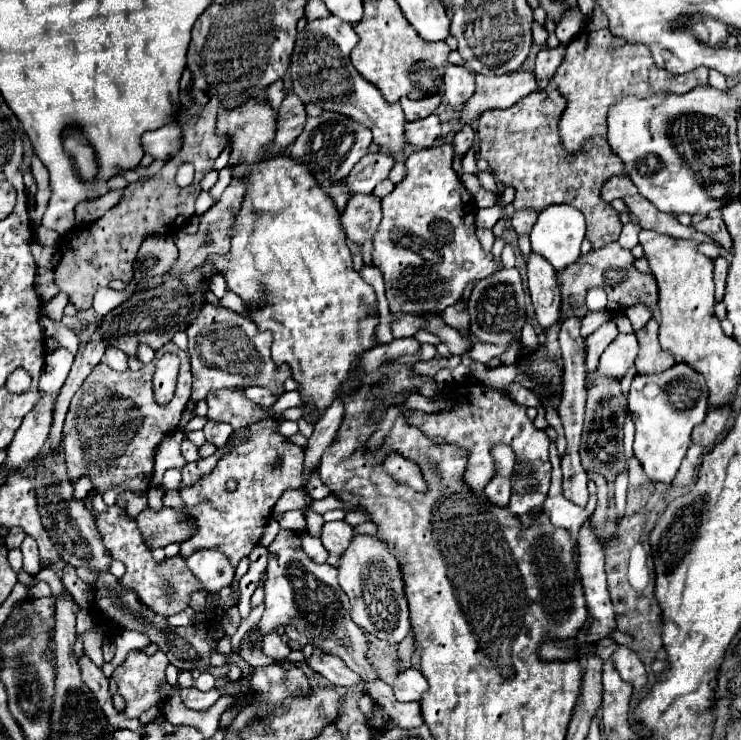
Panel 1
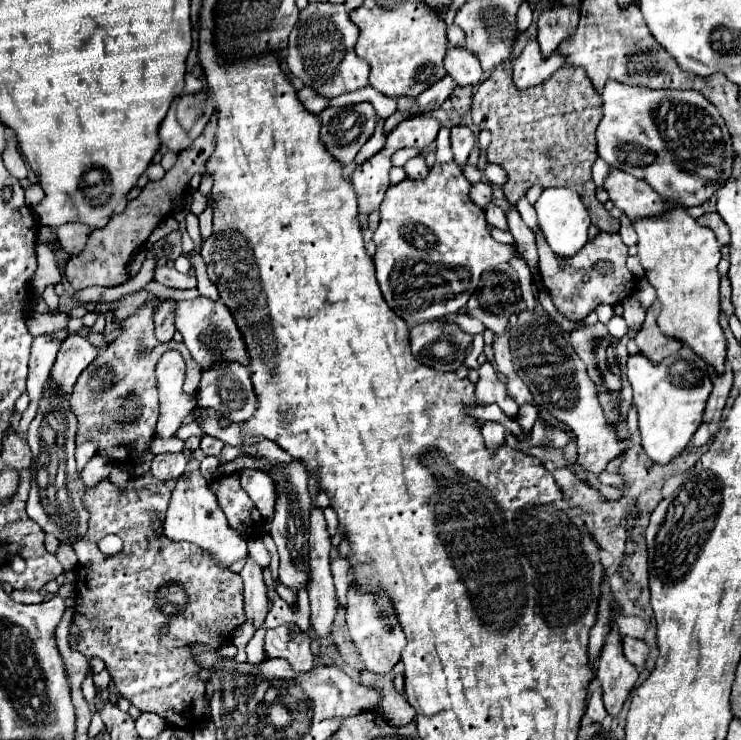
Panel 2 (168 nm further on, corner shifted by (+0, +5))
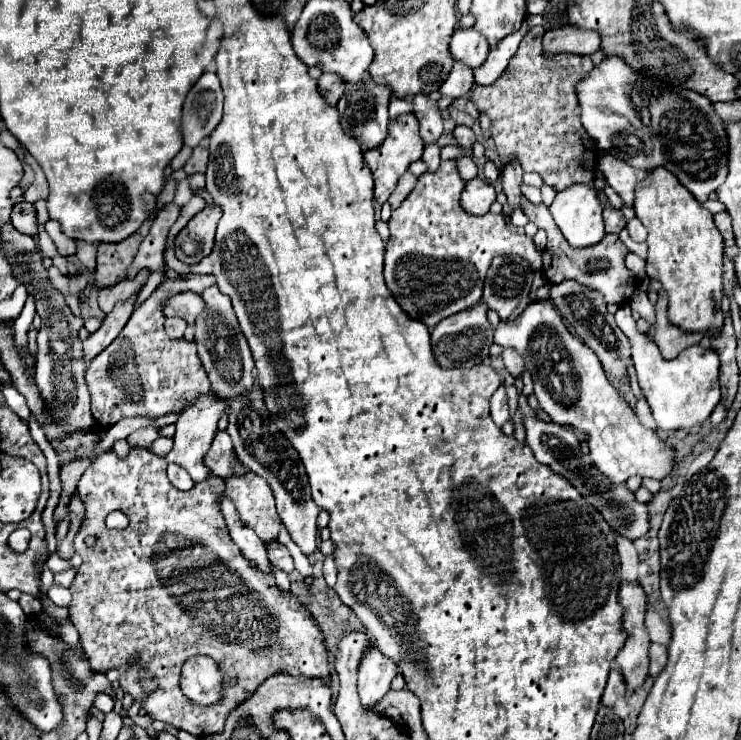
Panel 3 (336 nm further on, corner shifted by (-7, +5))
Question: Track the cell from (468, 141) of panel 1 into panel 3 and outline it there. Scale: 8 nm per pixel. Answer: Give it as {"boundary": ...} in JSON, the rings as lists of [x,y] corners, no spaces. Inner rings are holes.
{"boundary":[[[458,125],[458,127],[454,129],[454,139],[456,139],[456,143],[458,143],[462,149],[466,149],[466,147],[474,145],[474,131],[472,131],[470,127]]]}

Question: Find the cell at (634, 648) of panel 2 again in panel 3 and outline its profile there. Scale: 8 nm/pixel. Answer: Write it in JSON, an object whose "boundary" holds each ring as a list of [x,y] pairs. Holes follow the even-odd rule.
{"boundary":[[[652,643],[650,645],[650,675],[658,677],[658,673],[666,667],[668,661],[668,647]]]}

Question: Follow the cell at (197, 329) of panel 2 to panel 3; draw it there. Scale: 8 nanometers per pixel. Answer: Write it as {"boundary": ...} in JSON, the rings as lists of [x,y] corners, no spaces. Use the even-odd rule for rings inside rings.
{"boundary":[[[190,291],[178,293],[166,301],[162,311],[166,317],[182,317],[188,325],[194,325],[198,313],[202,313],[202,297]]]}

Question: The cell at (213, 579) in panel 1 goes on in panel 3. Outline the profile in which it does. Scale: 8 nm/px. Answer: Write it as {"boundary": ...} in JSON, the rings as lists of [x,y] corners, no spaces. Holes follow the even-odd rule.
{"boundary":[[[208,393],[208,395],[200,395],[198,399],[194,399],[186,409],[182,409],[182,413],[178,415],[178,421],[176,421],[176,435],[174,435],[174,444],[172,451],[170,451],[165,459],[168,463],[176,463],[180,467],[184,467],[190,477],[194,479],[194,483],[198,481],[204,481],[210,471],[206,469],[202,457],[204,453],[210,449],[210,443],[214,439],[214,433],[218,431],[218,421],[220,417],[224,415],[224,411],[228,409],[228,401],[216,397],[214,393]]]}

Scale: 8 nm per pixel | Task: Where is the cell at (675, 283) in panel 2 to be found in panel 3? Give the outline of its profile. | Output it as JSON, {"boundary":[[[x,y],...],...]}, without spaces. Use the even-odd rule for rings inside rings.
{"boundary":[[[656,167],[648,171],[648,177],[638,183],[636,197],[634,197],[634,211],[636,217],[648,229],[648,261],[646,273],[650,279],[658,279],[668,293],[668,319],[688,331],[702,331],[710,333],[710,329],[718,329],[722,325],[722,249],[724,241],[720,231],[712,221],[712,213],[702,207],[702,203],[694,201],[694,195],[666,169]]]}

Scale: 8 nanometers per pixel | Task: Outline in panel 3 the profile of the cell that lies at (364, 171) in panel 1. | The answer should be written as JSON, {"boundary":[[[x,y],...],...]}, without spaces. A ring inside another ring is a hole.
{"boundary":[[[418,93],[412,99],[412,115],[420,123],[420,137],[424,143],[434,143],[442,135],[442,113],[438,109],[438,101],[432,101],[428,95]]]}

